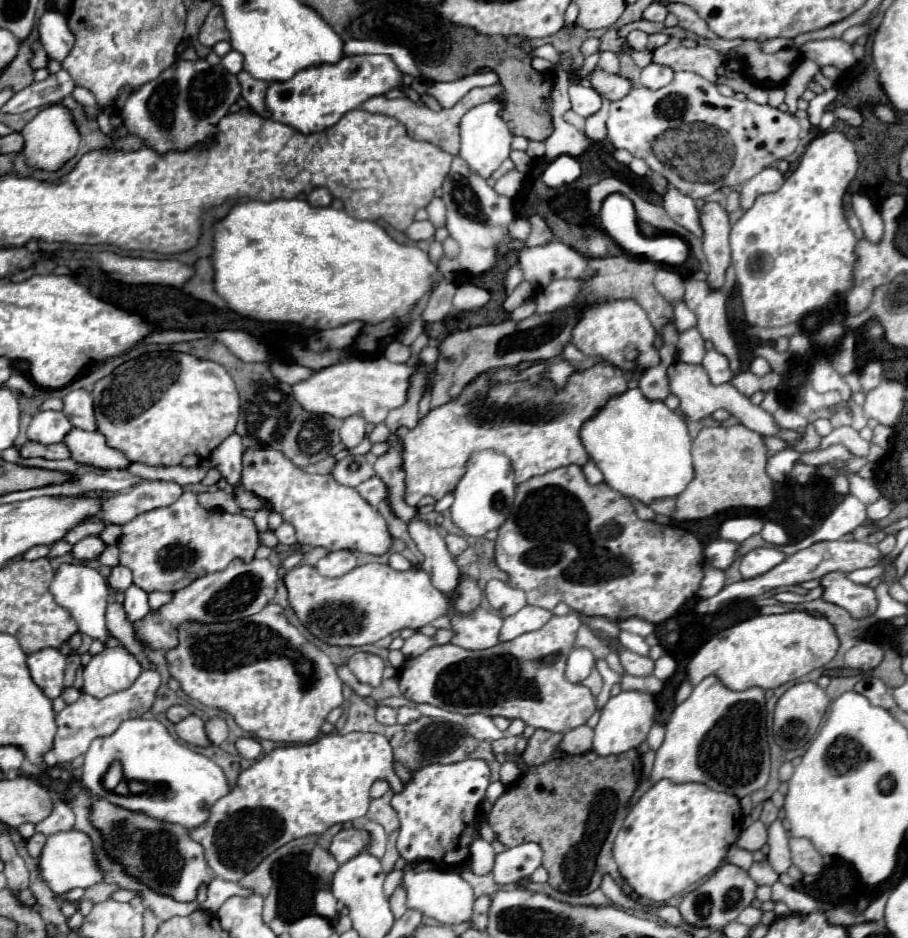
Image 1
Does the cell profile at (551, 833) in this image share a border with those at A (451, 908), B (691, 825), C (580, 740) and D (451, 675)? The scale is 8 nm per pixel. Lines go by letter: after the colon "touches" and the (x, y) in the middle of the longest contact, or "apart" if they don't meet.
A: apart
B: touches (612, 849)
C: touches (559, 745)
D: touches (549, 730)

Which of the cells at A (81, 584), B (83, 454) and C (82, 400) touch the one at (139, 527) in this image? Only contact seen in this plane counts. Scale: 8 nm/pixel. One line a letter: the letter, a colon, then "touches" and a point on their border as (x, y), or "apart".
A: apart
B: apart
C: apart

